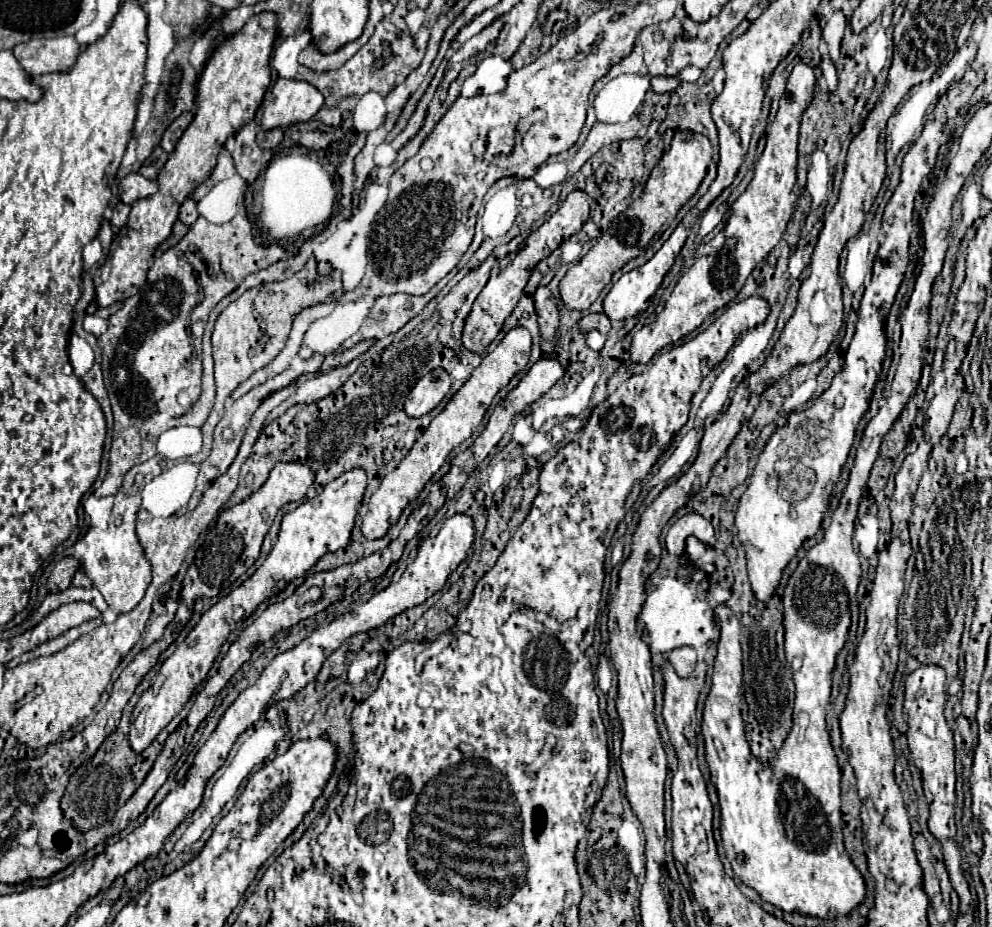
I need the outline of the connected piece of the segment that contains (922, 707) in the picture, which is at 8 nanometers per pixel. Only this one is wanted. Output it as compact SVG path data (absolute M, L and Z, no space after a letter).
M923 666L909 674L905 682L905 710L909 714L909 732L907 742L917 770L923 776L923 790L929 802L929 832L935 838L941 838L941 844L955 842L955 752L953 752L953 734L947 728L943 710L945 710L945 672L939 666Z

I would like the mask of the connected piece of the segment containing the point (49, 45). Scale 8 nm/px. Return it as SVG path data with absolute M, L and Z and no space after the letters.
M75 36L61 38L41 38L17 44L13 48L15 58L29 74L49 74L49 72L69 72L83 46Z

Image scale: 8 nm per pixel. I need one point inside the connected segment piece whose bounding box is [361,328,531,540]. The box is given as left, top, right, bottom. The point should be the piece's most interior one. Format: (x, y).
(459, 419)

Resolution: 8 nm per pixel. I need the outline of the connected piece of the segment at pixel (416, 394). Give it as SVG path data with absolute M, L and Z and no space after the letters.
M443 368L429 372L409 392L409 396L405 400L405 414L411 418L419 418L419 416L431 412L447 396L449 386L451 386L451 382Z

